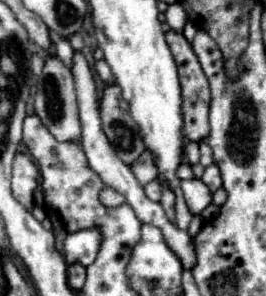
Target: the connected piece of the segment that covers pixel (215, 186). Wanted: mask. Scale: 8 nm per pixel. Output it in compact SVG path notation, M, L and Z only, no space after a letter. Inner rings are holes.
M211 164L209 168L205 168L205 174L203 174L201 180L209 186L211 192L219 190L221 188L221 172L219 172L219 168L215 164Z

